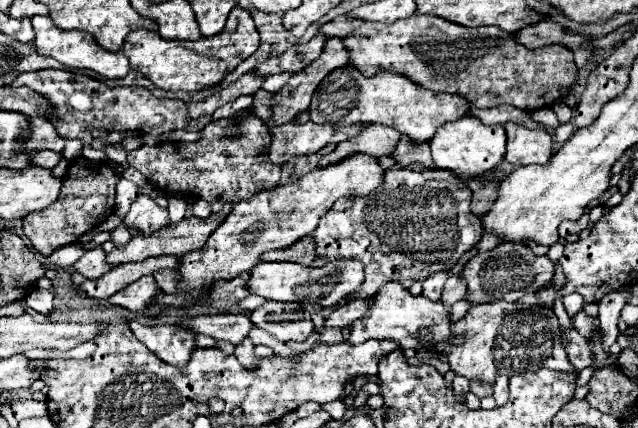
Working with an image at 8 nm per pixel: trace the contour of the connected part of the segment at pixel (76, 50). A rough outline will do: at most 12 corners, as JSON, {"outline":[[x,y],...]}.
{"outline":[[34,16],[36,50],[72,70],[124,78],[130,62],[88,32],[64,32]]}

